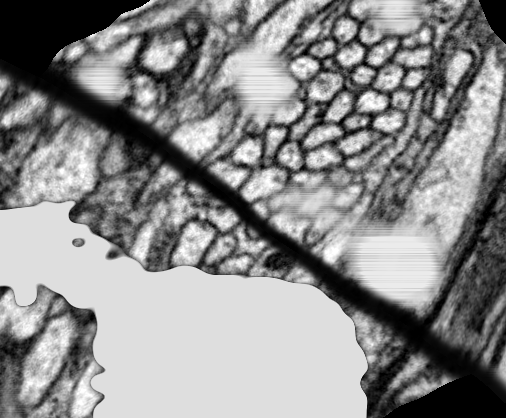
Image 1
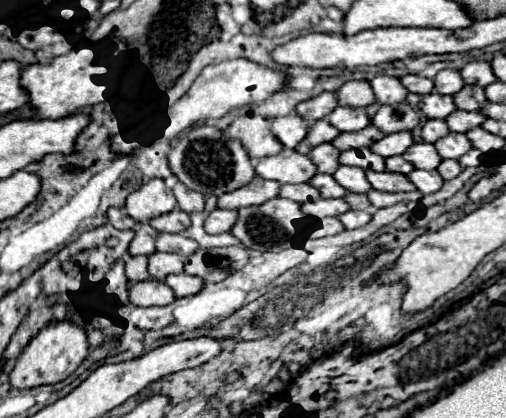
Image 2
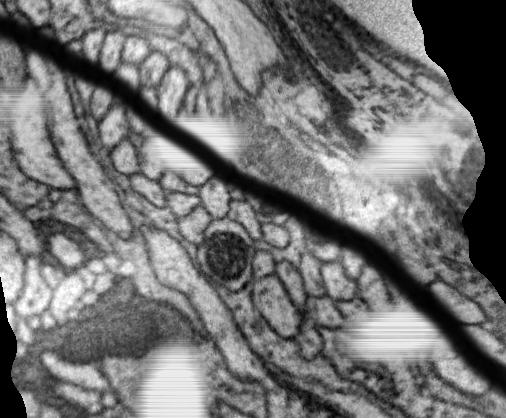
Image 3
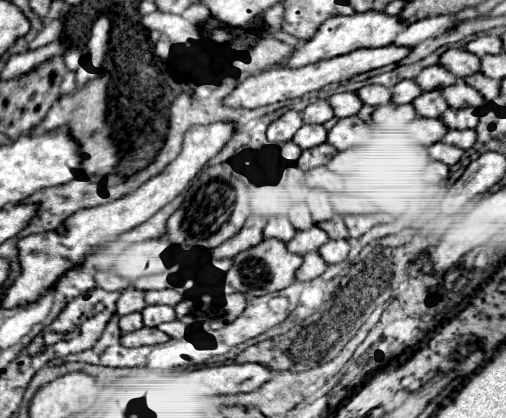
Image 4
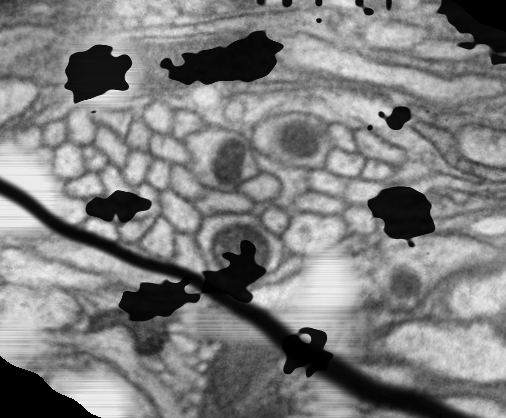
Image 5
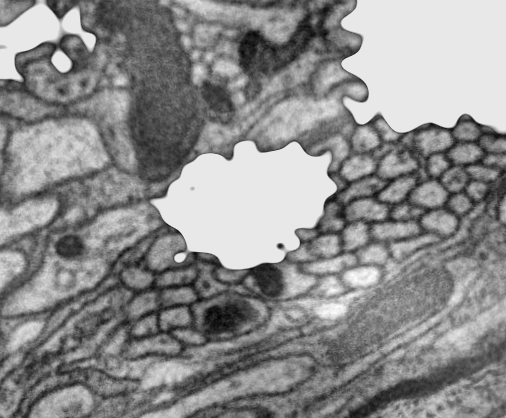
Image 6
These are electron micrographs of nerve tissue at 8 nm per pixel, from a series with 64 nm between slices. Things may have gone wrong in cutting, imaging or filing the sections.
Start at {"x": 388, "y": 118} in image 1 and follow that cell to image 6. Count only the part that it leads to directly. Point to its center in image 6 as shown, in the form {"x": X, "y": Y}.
{"x": 441, "y": 221}

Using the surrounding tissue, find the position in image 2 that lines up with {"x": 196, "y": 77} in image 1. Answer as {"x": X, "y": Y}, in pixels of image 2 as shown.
{"x": 281, "y": 30}

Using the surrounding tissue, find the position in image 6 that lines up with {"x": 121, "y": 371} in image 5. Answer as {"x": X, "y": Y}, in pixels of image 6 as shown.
{"x": 258, "y": 4}

